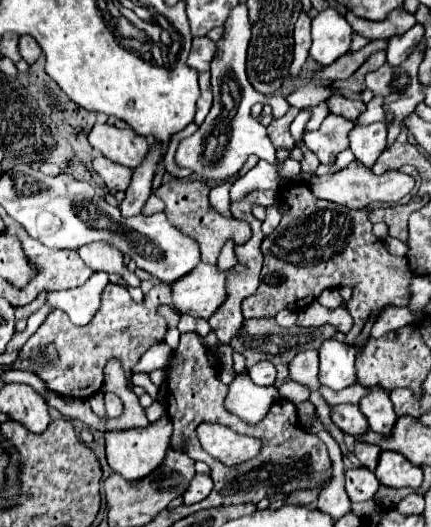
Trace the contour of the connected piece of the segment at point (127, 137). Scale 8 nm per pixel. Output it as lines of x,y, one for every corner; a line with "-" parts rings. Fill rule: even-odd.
95,124
89,132
89,144
105,158
135,168
147,154
147,140
137,136
131,128
117,128
113,124

